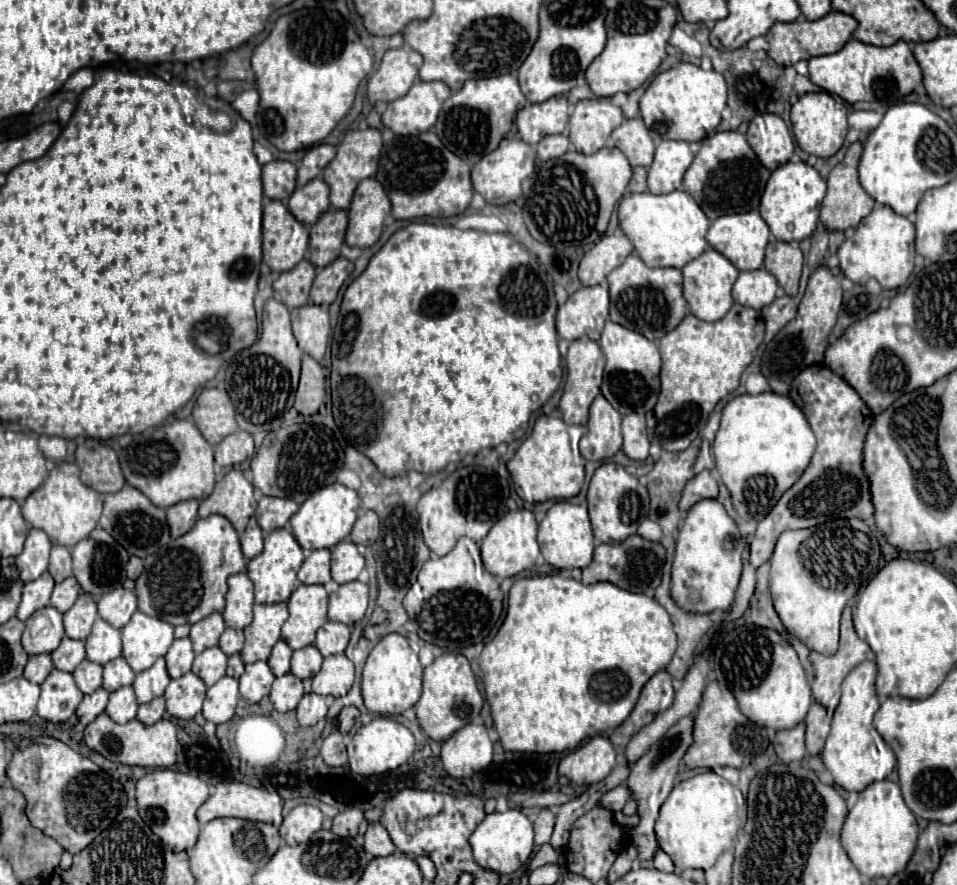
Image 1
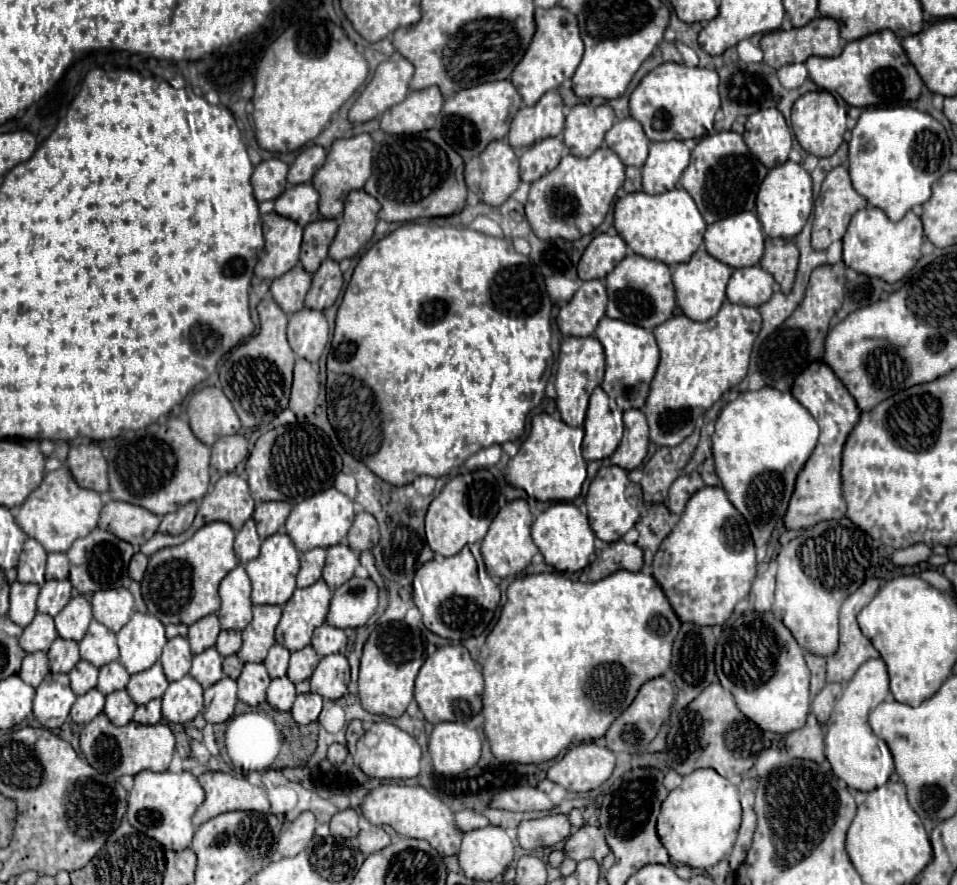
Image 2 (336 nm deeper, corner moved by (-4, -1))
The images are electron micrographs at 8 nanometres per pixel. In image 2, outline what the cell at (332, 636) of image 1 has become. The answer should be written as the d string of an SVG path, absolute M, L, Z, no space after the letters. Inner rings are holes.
M321 624L319 628L315 628L313 638L311 638L311 646L315 648L315 652L323 658L335 652L345 652L347 648L347 636L341 628L333 628L329 624Z

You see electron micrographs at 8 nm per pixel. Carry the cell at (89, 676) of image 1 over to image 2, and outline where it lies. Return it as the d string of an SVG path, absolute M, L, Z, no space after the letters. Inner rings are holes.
M81 660L71 672L69 672L69 678L71 678L71 688L75 694L85 694L89 690L93 690L97 686L97 674L99 674L99 668L95 668L91 662L87 660Z

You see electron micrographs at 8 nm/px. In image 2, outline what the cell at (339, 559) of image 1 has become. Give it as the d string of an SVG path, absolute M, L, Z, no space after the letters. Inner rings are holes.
M335 544L327 548L327 562L323 570L323 580L331 590L339 588L353 578L355 568L359 566L359 554L353 552L347 544Z

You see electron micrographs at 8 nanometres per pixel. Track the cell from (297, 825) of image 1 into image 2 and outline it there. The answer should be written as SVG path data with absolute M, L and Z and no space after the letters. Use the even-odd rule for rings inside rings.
M303 812L297 816L295 822L291 822L287 826L287 830L281 834L277 848L283 856L295 856L299 852L303 852L303 848L307 848L307 844L311 842L313 834L315 834L315 814L313 812Z

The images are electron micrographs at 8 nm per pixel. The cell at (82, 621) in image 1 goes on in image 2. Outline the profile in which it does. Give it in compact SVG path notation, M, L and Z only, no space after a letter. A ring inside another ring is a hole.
M75 596L69 600L69 604L55 616L55 626L61 638L79 642L93 620L91 604L85 596Z

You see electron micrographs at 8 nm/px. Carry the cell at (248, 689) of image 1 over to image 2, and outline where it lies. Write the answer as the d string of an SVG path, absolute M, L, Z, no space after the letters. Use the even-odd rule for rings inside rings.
M245 664L241 676L237 678L237 686L239 686L239 700L243 700L249 706L257 706L265 700L267 688L269 688L269 674L265 664Z

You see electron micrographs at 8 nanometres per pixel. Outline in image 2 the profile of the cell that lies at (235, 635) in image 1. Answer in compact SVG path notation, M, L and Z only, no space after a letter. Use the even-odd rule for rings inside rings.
M221 630L215 648L221 656L237 654L241 648L241 632L239 630Z

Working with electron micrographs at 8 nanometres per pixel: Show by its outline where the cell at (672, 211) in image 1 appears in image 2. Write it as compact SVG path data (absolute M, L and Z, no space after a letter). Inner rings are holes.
M681 178L675 190L657 196L633 192L615 202L615 230L627 242L627 254L635 252L649 260L659 260L667 266L677 266L691 260L693 252L703 244L705 228L707 224L693 198L683 190Z

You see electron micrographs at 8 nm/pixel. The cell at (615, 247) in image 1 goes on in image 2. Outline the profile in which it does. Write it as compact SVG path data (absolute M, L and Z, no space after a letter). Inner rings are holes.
M599 234L593 238L593 242L587 246L583 252L577 272L581 280L603 280L619 260L627 254L627 244L625 240L615 234Z

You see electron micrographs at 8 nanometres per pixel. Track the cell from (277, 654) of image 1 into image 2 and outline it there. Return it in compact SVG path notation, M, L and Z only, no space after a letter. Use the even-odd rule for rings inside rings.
M275 644L275 646L269 650L269 654L267 654L267 658L265 658L263 664L267 666L271 678L281 678L281 676L287 674L289 654L291 654L291 652L289 652L287 648L283 648L281 644Z

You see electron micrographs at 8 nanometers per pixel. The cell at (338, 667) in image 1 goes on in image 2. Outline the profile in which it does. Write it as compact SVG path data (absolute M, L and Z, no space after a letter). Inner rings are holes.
M343 654L325 656L311 676L311 692L327 700L339 700L347 692L349 678L349 662Z

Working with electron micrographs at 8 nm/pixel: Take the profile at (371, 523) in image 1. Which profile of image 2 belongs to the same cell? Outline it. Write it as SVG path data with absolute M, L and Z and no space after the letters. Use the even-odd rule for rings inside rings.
M355 520L347 534L347 542L355 552L371 550L379 542L377 520Z

